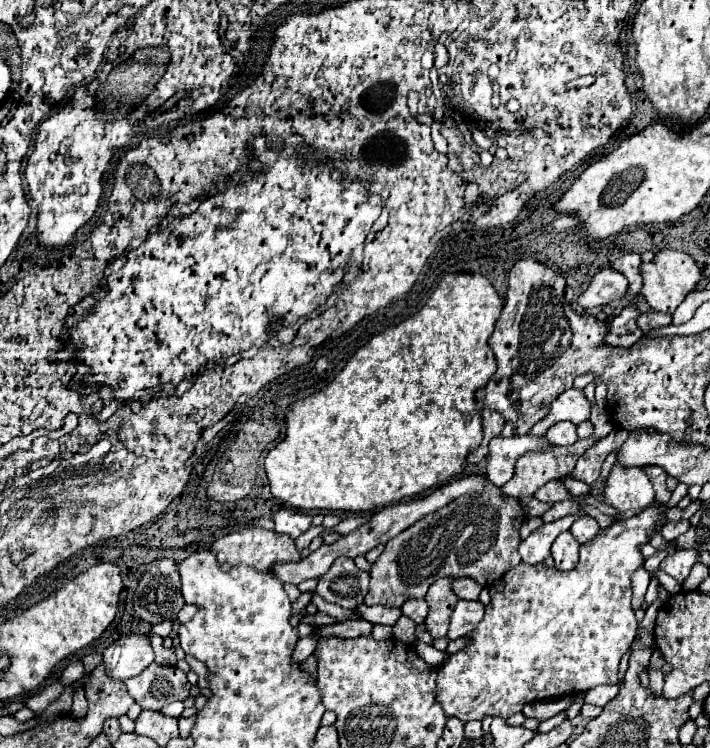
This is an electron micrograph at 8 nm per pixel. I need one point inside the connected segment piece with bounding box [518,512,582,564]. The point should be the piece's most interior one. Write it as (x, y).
(536, 547)

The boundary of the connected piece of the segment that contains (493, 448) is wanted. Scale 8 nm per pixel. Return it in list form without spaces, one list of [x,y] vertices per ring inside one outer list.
[[[494,436],[488,442],[488,456],[486,456],[486,476],[494,486],[504,486],[514,476],[514,464],[526,452],[536,452],[550,448],[546,436]]]

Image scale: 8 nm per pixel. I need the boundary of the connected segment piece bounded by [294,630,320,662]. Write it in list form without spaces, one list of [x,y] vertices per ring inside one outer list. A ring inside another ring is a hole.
[[[316,630],[310,634],[310,636],[306,636],[306,638],[300,638],[298,640],[298,646],[296,646],[296,654],[294,654],[294,658],[298,660],[298,662],[304,662],[314,650],[316,650],[316,642],[318,642],[318,634],[316,634]]]

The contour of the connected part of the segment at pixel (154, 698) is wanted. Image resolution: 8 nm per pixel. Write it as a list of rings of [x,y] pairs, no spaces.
[[[150,664],[142,674],[124,680],[132,698],[144,710],[160,710],[174,700],[186,700],[190,694],[190,682],[176,666]]]

